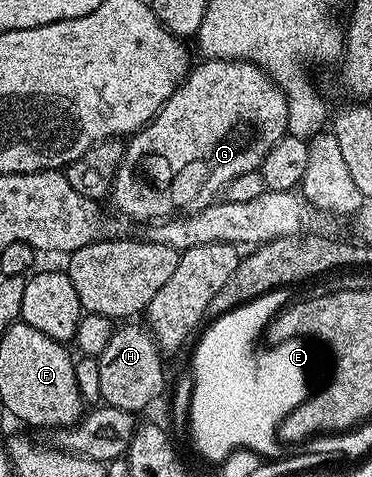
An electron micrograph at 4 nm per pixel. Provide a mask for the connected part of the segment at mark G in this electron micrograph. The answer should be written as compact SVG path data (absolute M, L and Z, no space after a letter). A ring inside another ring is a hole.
M205 60L181 81L154 120L128 137L125 156L113 180L111 201L122 212L118 213L130 221L160 222L178 214L203 210L214 203L239 174L260 169L275 142L287 135L288 117L285 92L268 72L246 60Z

